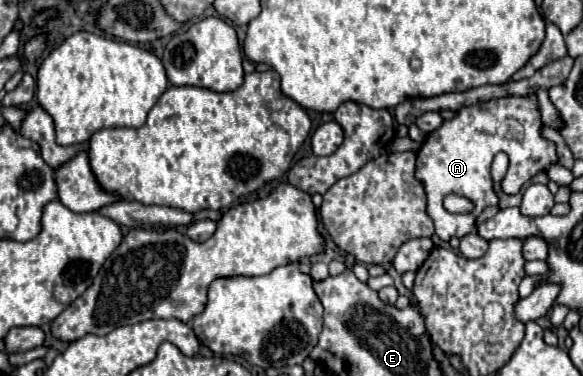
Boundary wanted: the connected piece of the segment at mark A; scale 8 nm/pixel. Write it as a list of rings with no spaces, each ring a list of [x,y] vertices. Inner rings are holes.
[[[536,95],[530,97],[506,97],[478,103],[456,111],[456,117],[444,121],[440,129],[428,135],[418,151],[416,177],[424,183],[428,195],[428,215],[434,221],[436,235],[442,241],[450,237],[464,237],[474,229],[474,219],[486,209],[498,205],[498,195],[494,191],[494,181],[490,175],[492,159],[498,151],[510,157],[508,173],[502,179],[502,191],[506,195],[520,193],[520,189],[540,171],[546,171],[556,163],[556,147],[552,141],[540,135],[540,111],[536,105]],[[448,193],[456,193],[474,203],[470,213],[450,213],[442,207],[442,199]]]

